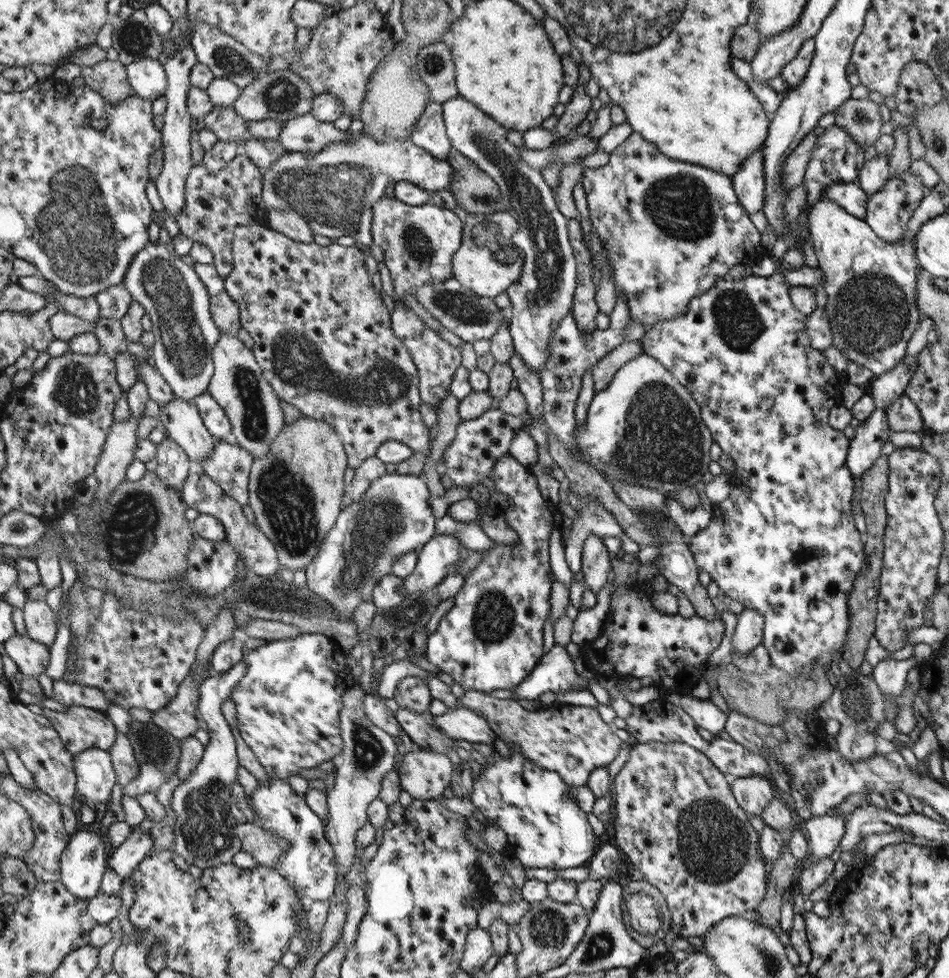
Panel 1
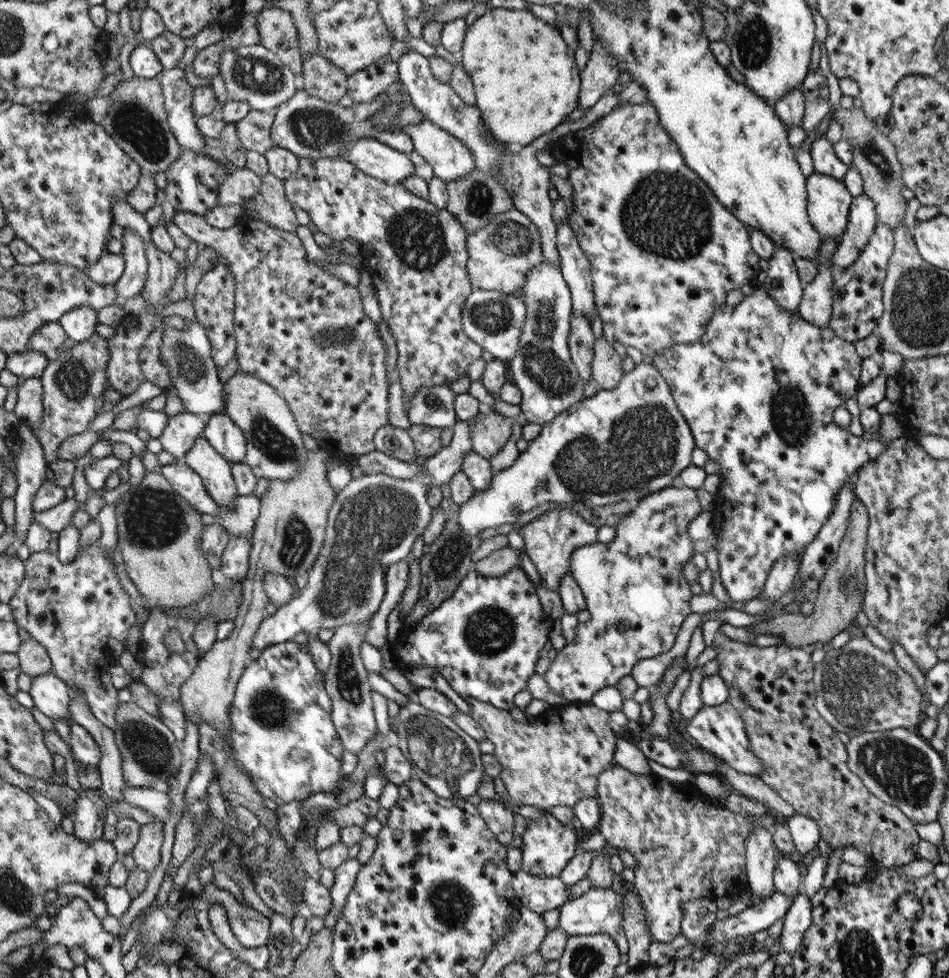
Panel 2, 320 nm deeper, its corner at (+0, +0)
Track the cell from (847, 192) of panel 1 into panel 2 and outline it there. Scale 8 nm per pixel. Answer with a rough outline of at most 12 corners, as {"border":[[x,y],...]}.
{"border":[[826,133],[812,141],[813,169],[844,181],[850,166],[834,152]]}

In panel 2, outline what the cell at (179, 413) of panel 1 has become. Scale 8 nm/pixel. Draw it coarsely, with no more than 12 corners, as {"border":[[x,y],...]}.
{"border":[[202,435],[182,461],[219,508],[239,496],[224,458]]}

